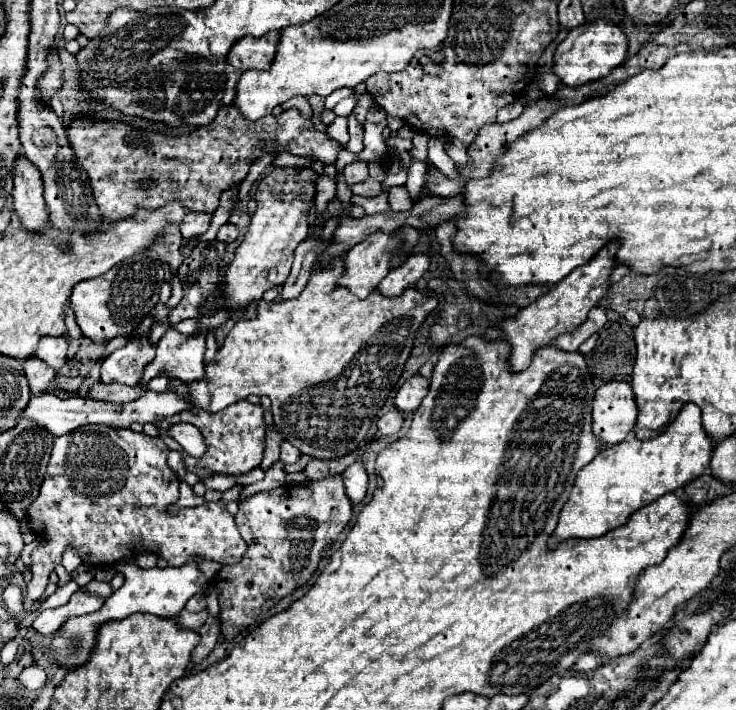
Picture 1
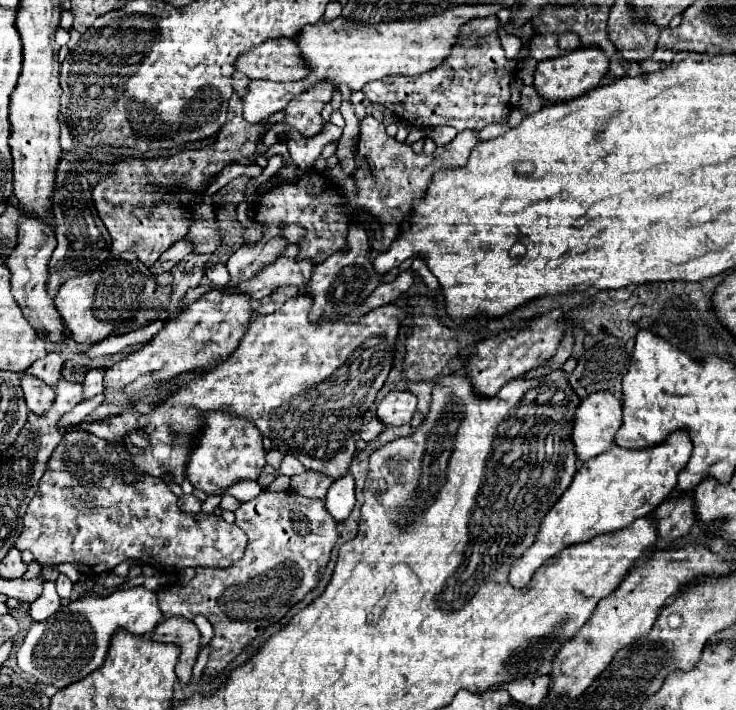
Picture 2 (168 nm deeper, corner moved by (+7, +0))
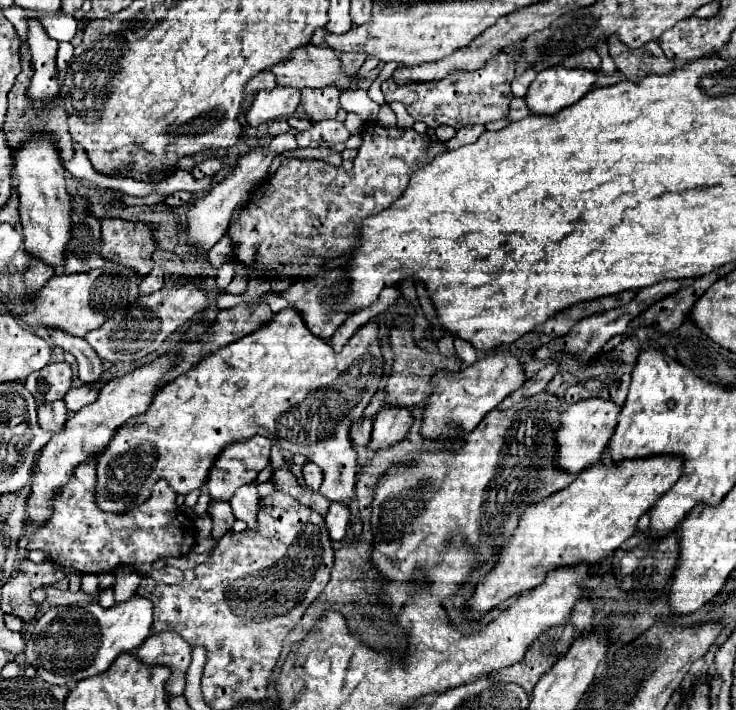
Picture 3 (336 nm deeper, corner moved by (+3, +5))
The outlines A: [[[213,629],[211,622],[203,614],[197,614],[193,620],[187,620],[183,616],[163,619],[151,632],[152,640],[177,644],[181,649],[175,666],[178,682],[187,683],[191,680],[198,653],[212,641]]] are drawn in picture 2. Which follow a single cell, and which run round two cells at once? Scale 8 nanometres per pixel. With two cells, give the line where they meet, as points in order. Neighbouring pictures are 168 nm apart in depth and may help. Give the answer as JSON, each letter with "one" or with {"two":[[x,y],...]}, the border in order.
{"A":{"two":[[191,621],[195,624],[200,635],[200,650]]}}

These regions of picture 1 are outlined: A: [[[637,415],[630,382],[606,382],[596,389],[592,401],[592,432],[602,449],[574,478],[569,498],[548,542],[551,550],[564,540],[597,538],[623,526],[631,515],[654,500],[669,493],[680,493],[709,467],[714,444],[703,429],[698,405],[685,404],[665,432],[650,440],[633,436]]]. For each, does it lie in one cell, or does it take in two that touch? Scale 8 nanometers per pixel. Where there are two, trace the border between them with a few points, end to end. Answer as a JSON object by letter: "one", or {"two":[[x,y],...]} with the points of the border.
{"A":{"two":[[632,436],[628,436],[619,443],[602,447]]}}

